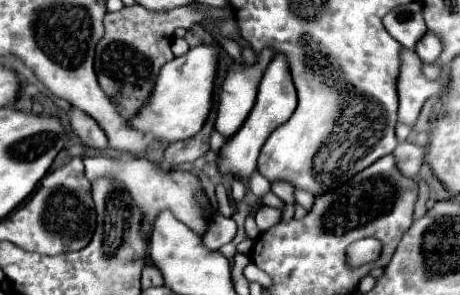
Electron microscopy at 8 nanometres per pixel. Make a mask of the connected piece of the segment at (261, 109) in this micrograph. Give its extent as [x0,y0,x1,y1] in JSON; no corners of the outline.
[216,55,298,183]

